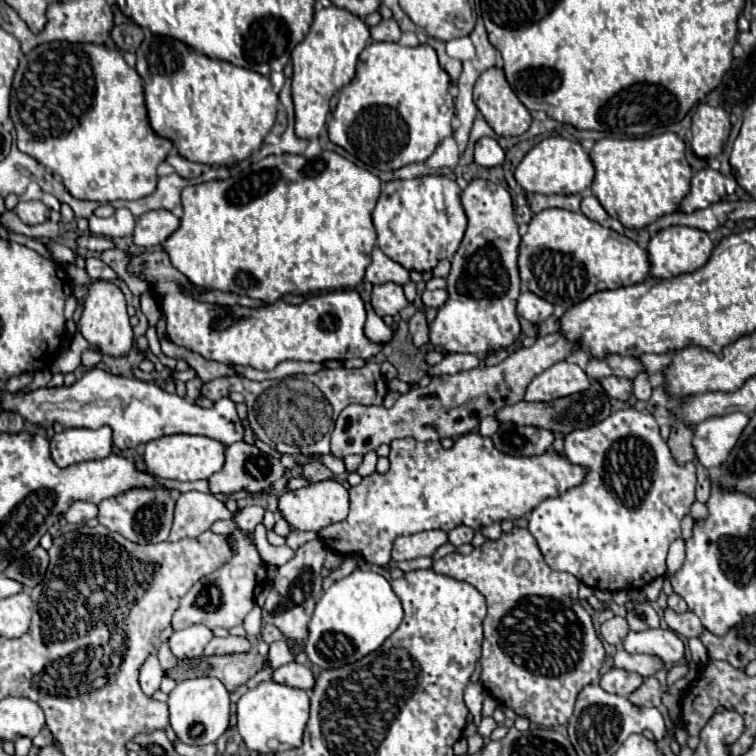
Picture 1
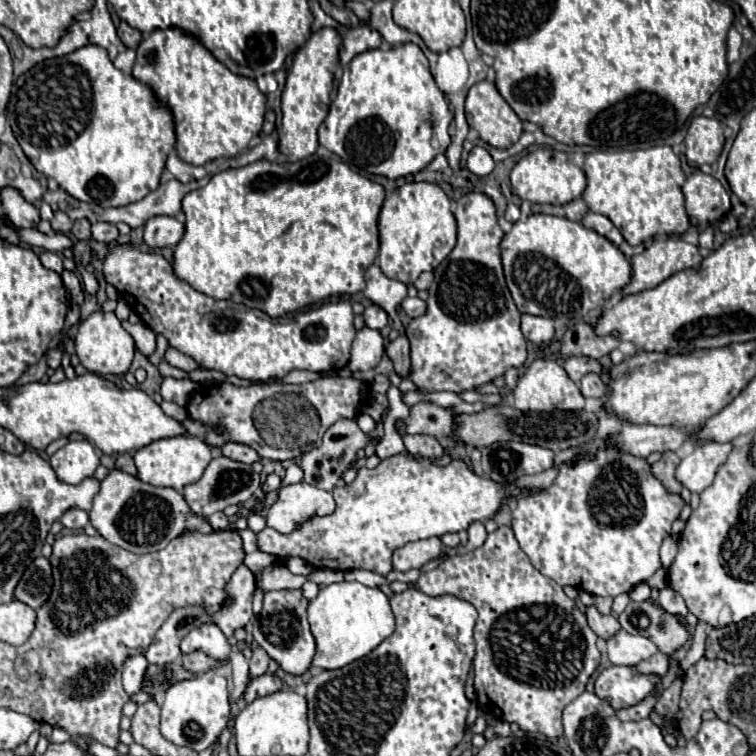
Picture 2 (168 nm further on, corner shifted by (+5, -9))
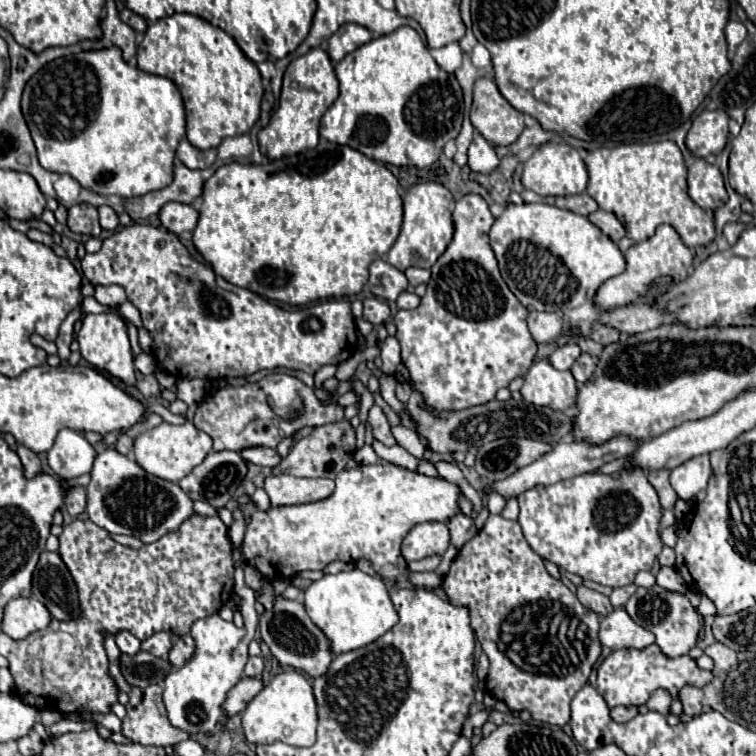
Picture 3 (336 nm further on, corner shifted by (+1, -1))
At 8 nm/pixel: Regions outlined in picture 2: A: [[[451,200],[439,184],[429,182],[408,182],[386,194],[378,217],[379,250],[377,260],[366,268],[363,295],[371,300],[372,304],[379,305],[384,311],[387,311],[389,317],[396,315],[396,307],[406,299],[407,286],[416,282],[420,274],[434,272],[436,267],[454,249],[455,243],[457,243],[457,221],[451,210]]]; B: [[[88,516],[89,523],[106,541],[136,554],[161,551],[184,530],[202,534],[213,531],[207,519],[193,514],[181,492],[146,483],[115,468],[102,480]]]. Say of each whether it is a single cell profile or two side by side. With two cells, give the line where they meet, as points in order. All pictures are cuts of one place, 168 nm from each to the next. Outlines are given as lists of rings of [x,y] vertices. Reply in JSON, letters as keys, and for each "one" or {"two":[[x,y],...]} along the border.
{"A":{"two":[[376,260],[379,268],[388,277],[400,280],[407,285]]},"B":"one"}

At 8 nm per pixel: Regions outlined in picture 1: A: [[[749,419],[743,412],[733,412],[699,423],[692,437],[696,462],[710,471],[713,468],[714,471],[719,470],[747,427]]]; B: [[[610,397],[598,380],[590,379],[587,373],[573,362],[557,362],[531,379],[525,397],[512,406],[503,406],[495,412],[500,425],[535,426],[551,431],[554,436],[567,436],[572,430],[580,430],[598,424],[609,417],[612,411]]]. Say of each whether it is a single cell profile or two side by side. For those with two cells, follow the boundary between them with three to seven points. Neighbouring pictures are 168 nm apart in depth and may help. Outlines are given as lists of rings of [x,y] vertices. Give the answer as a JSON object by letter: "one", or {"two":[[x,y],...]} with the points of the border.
{"A":"one","B":{"two":[[590,379],[589,386],[577,393],[549,401],[529,401],[524,399]]}}

